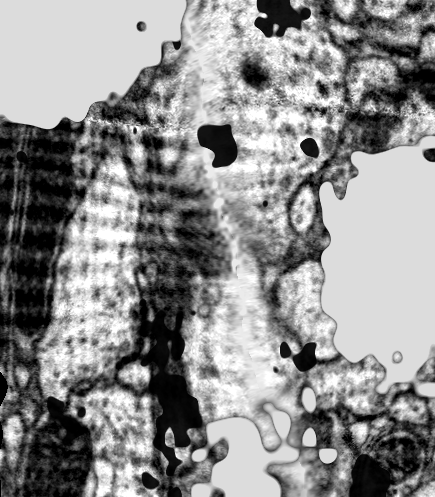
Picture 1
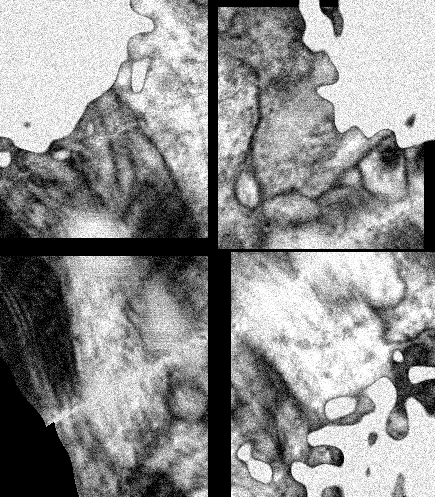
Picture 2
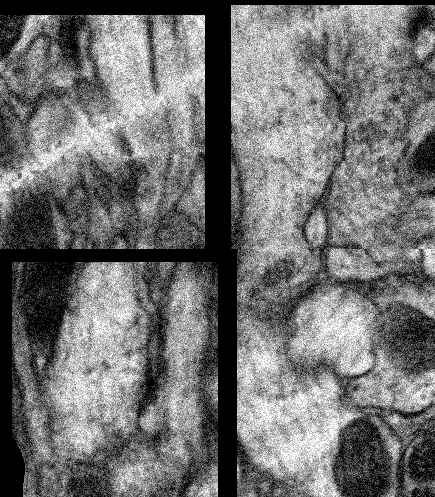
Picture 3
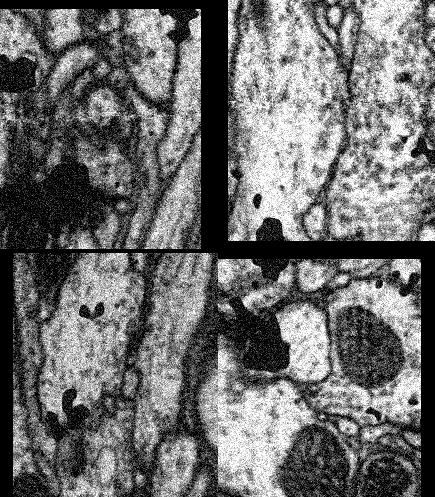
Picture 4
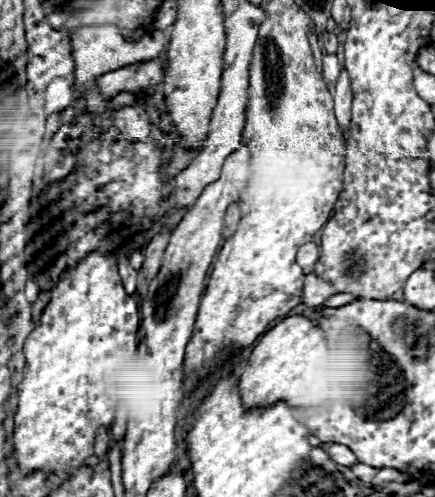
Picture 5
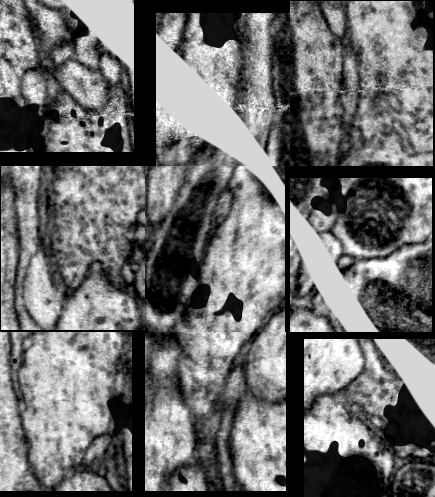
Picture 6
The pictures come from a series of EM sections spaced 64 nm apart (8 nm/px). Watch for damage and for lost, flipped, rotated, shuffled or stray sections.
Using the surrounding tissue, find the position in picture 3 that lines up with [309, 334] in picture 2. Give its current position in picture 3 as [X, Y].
[266, 385]

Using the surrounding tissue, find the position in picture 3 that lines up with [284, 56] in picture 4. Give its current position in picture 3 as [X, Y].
[271, 87]

